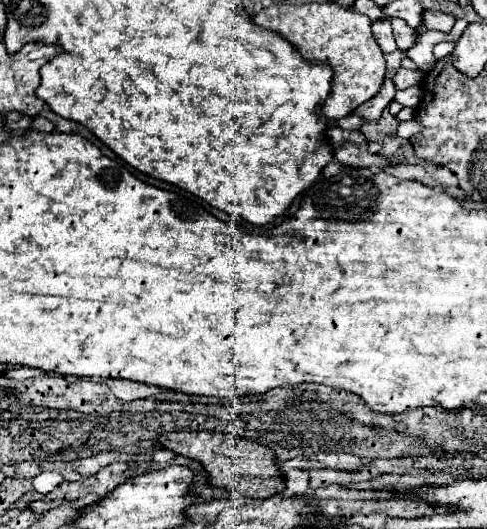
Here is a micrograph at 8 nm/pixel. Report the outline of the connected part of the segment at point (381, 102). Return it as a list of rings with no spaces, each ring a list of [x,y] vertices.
[[[387,77],[387,79],[385,79],[385,83],[383,83],[383,87],[381,87],[381,91],[379,91],[373,99],[369,99],[367,103],[359,105],[353,113],[355,113],[357,117],[361,117],[363,121],[367,121],[367,123],[377,121],[377,119],[381,117],[383,109],[393,101],[395,91],[397,91],[397,89],[395,89],[395,85],[393,85],[391,77]]]

